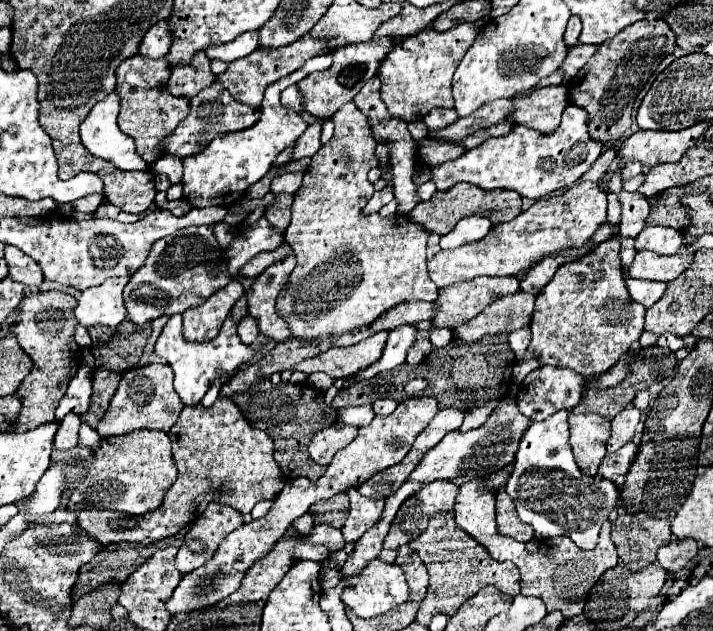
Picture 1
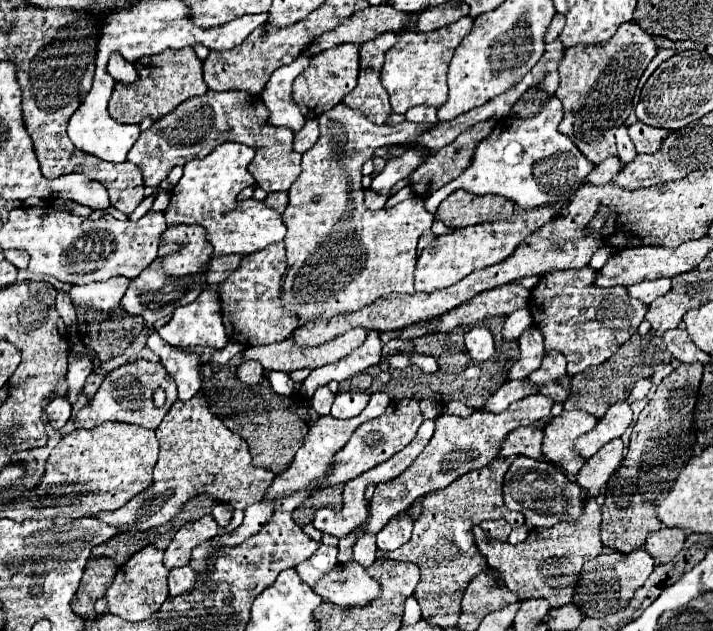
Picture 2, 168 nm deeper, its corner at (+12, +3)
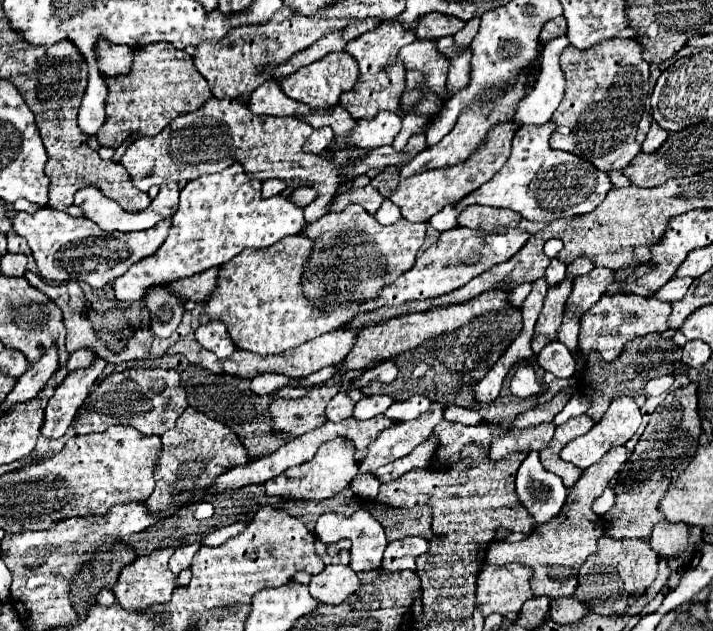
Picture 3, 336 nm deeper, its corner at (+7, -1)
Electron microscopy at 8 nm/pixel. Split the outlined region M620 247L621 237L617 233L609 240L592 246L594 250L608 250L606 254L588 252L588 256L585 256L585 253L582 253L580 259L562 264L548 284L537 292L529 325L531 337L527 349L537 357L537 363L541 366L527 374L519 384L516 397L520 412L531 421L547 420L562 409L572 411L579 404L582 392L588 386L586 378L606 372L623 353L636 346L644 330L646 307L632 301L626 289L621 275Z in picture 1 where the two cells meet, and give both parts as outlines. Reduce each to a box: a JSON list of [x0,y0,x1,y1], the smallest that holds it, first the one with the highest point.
[[527,233,646,378],[516,365,588,422]]

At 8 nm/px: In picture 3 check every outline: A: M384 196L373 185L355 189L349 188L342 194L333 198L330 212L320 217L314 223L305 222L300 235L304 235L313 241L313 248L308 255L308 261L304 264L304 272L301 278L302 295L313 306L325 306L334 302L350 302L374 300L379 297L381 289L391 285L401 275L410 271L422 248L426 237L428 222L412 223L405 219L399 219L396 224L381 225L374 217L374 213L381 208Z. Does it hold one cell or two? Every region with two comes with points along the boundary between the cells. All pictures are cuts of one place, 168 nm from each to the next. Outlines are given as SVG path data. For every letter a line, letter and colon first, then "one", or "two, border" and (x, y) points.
A: two, border (330, 212), (334, 209), (340, 210), (347, 203), (356, 202), (373, 214)

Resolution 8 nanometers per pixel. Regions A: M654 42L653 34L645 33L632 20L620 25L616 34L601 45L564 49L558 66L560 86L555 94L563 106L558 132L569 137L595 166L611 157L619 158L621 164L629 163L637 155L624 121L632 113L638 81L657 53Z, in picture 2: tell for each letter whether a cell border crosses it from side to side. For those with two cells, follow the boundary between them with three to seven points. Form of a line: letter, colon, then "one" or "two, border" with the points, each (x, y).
A: two, border (623, 125), (614, 135), (619, 157)

